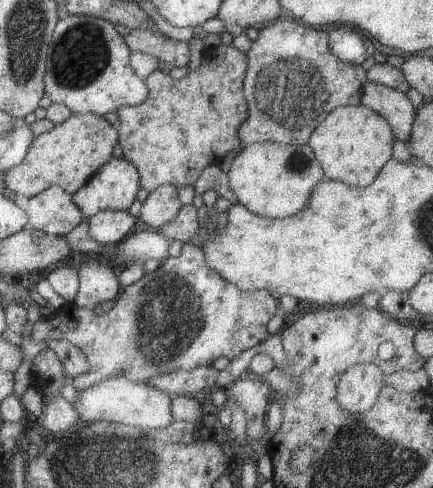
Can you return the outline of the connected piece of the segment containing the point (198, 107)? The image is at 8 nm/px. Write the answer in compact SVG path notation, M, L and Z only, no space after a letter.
M219 44L213 52L203 56L201 64L193 72L179 80L155 69L144 80L148 88L147 98L136 105L120 106L115 111L118 116L117 144L122 148L122 156L137 169L141 188L149 192L164 184L175 188L193 184L202 168L219 164L225 155L239 146L236 130L245 120L247 110L242 93L246 66L244 52L235 49L233 45Z

